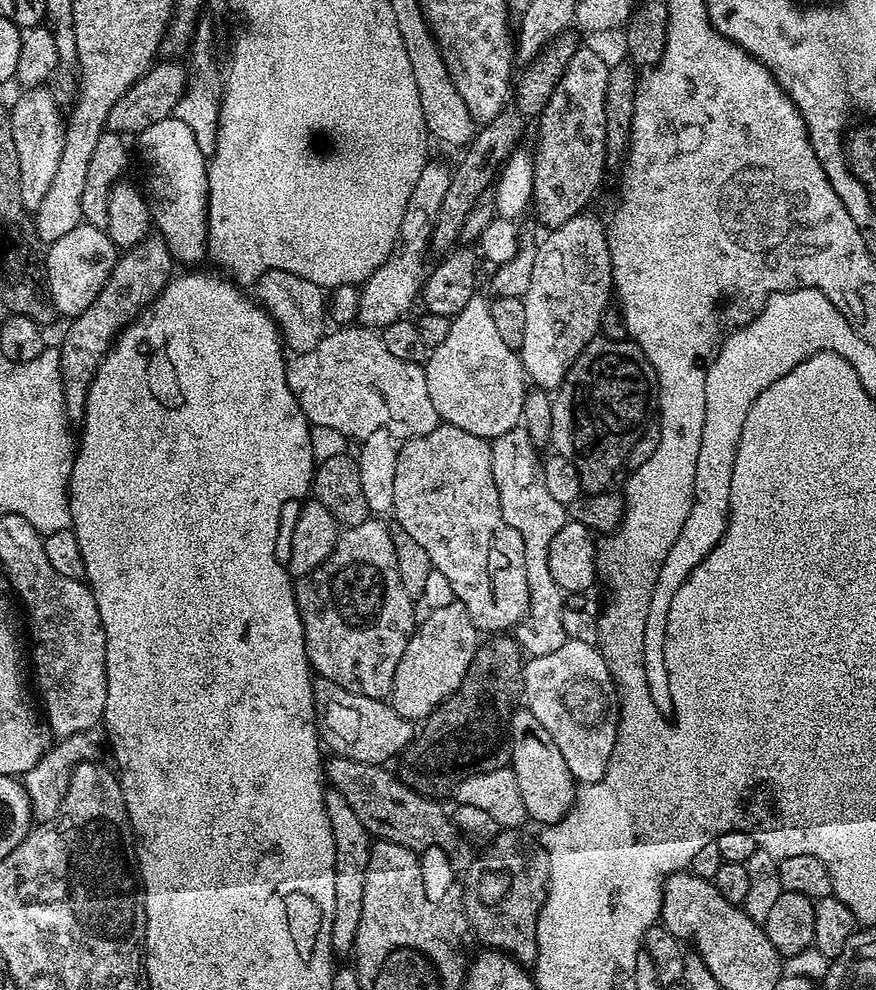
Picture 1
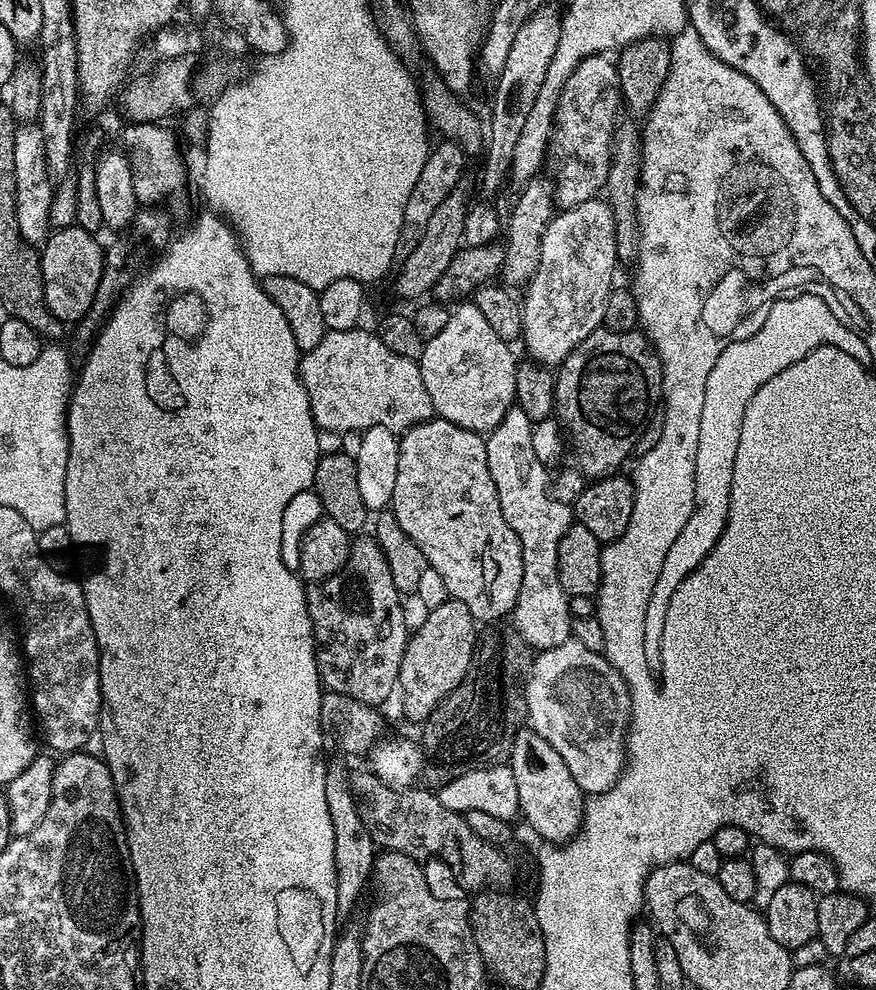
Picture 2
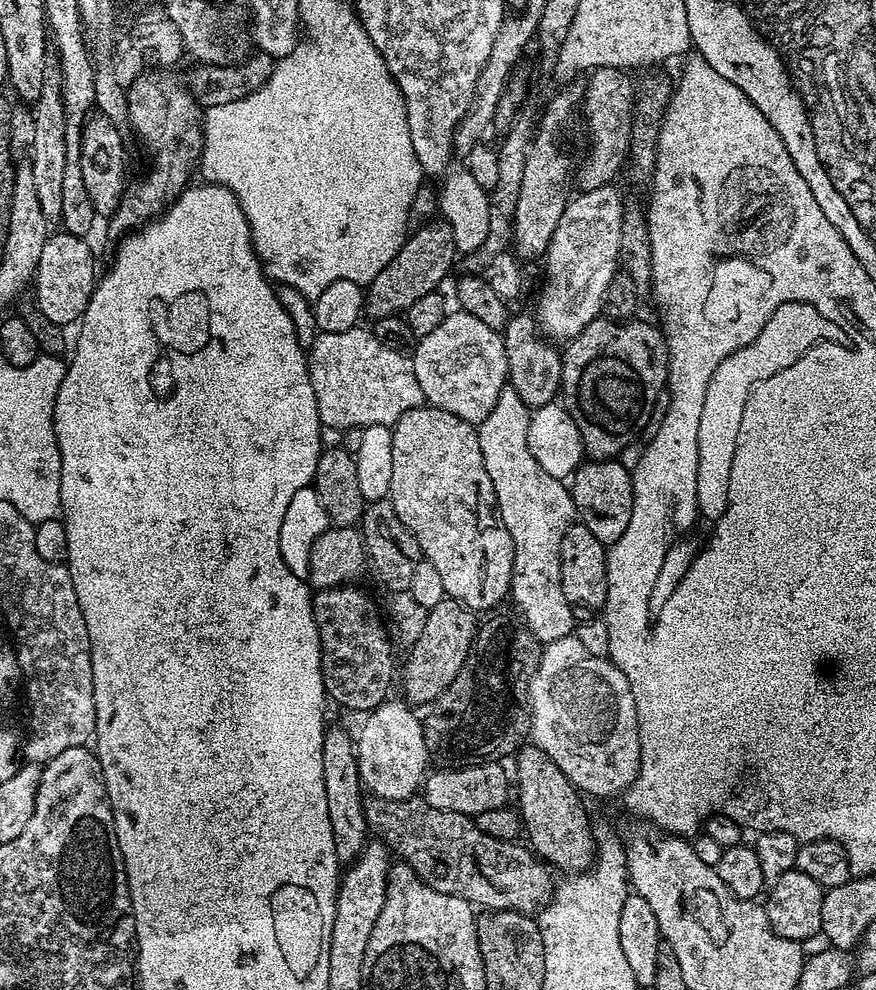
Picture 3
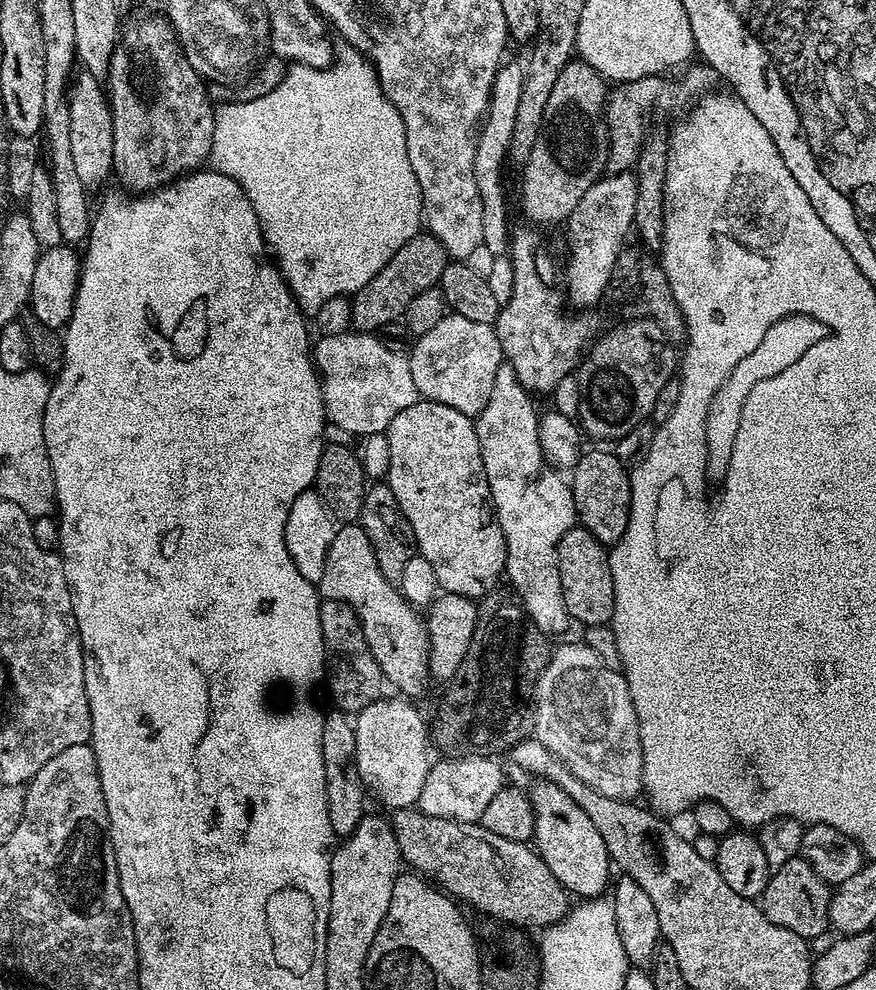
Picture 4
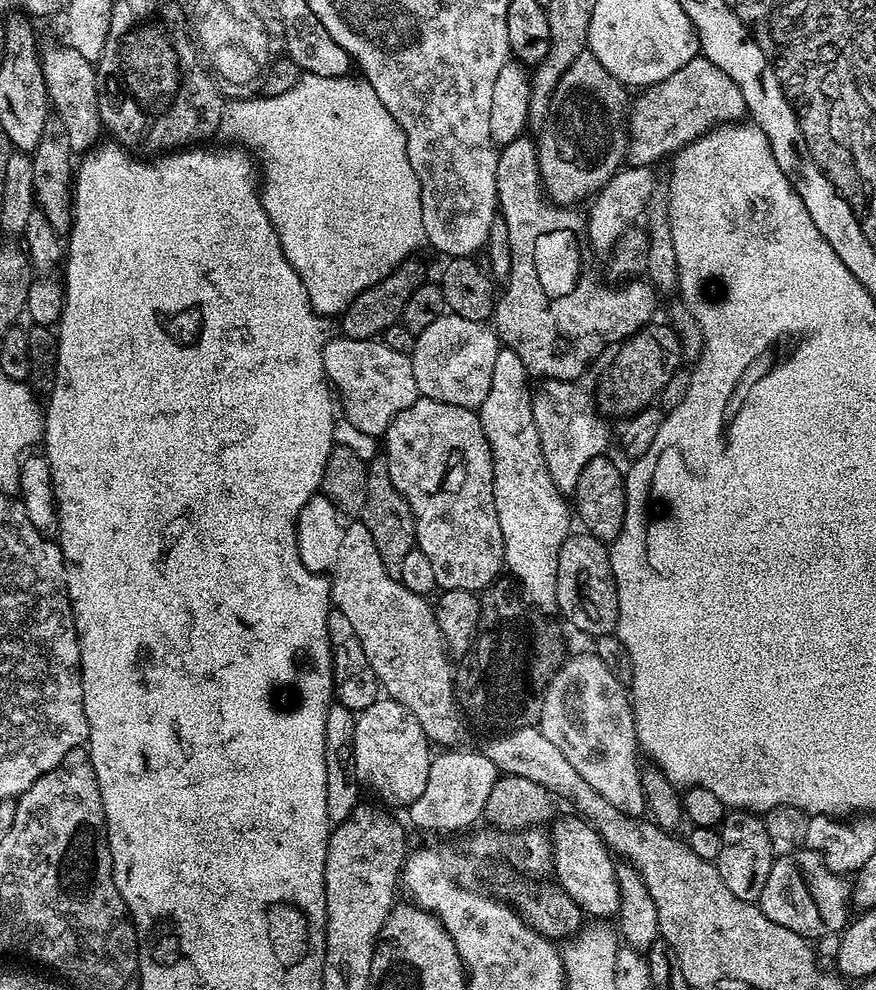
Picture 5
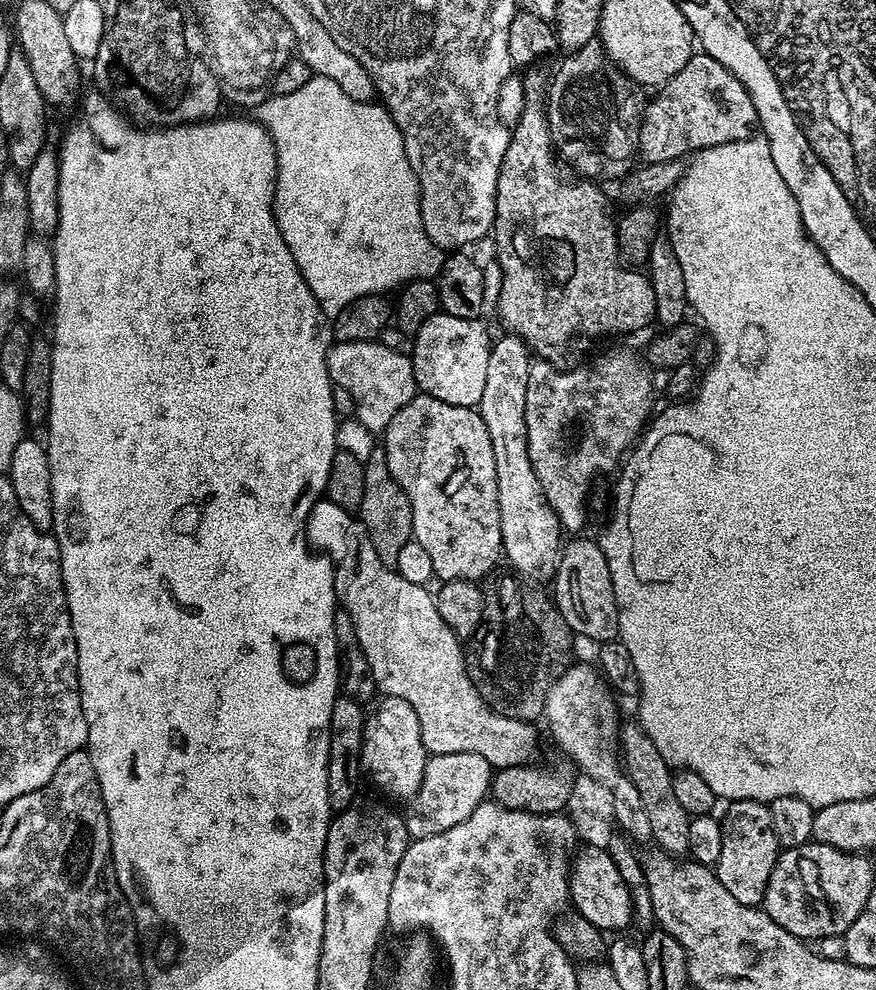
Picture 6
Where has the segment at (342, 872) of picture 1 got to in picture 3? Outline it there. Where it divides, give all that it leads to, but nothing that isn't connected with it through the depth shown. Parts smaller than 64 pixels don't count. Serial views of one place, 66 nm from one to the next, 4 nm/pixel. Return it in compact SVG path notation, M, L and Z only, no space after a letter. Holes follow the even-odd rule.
M325 727L322 742L322 778L326 782L326 810L330 810L330 830L334 830L334 850L342 862L355 860L370 839L364 801L366 789L361 784L357 741L344 728Z

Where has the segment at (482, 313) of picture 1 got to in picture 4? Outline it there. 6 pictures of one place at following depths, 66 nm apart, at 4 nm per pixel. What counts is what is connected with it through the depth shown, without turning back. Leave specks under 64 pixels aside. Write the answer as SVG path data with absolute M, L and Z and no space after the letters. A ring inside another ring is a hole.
M445 314L438 326L415 337L408 356L414 386L423 399L454 406L454 410L462 410L462 414L473 418L479 416L486 402L490 402L490 390L494 390L494 378L503 363L505 358L495 327L470 322L470 318L455 314Z

